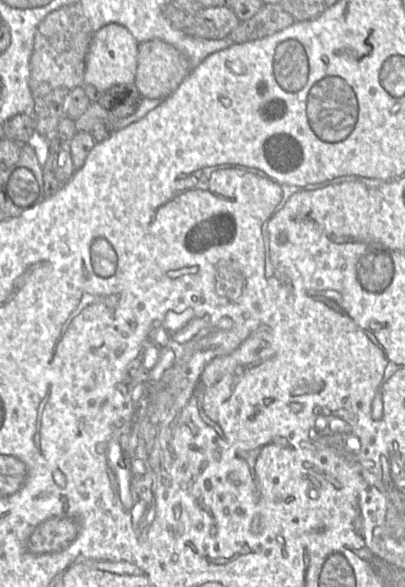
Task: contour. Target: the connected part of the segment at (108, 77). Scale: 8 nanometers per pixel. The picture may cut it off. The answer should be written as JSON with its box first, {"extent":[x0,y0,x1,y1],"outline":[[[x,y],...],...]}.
{"extent":[84,23,139,91],"outline":[[[110,23],[95,31],[86,57],[84,83],[102,91],[117,84],[134,83],[138,45],[139,43],[129,30],[117,23]]]}

